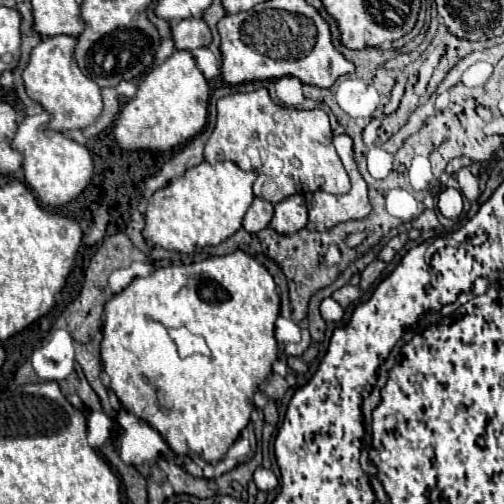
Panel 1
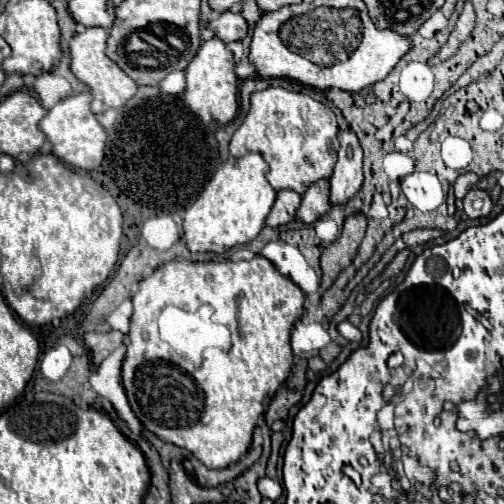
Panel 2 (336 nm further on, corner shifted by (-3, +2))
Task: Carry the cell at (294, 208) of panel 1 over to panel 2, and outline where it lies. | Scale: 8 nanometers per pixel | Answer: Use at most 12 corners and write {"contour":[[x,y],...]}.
{"contour":[[329,180],[307,188],[297,208],[305,224],[329,210]]}

